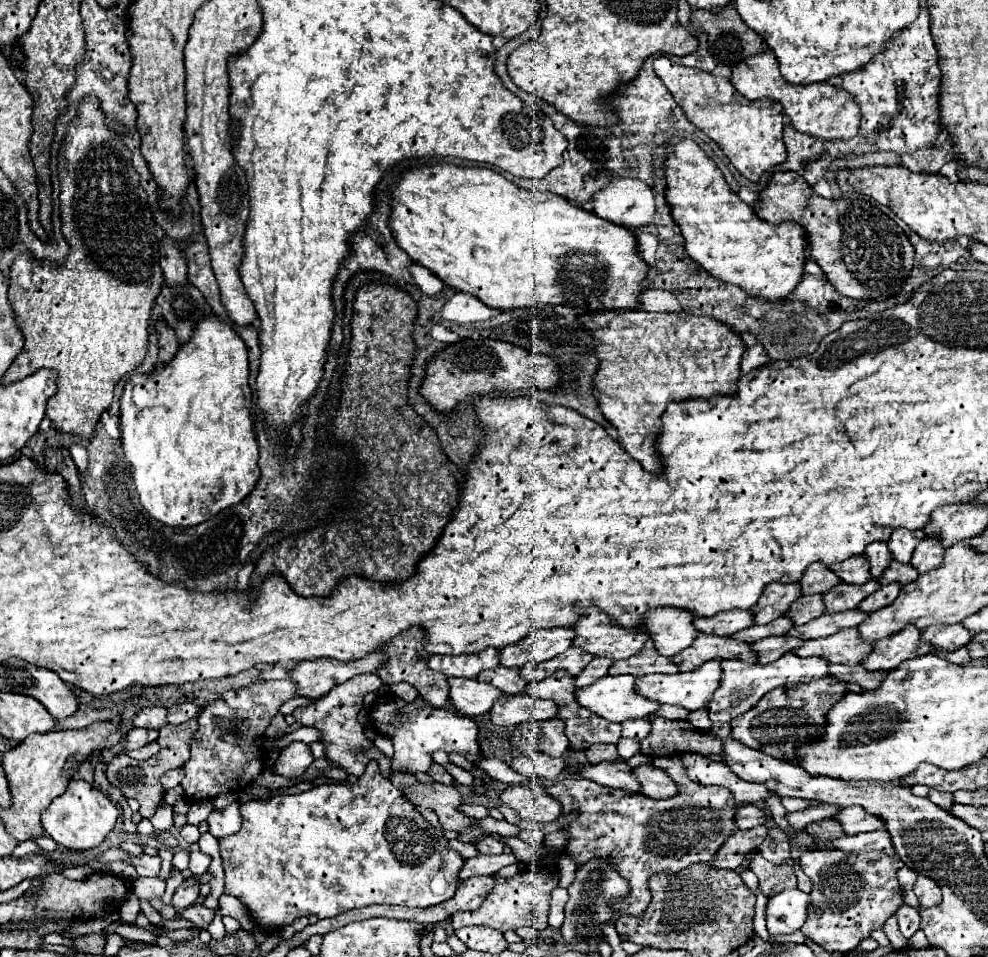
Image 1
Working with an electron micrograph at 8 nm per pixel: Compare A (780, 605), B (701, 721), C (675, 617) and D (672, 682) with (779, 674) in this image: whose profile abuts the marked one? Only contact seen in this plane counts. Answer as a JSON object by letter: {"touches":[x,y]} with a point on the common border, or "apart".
{"A":"apart","B":{"touches":[708,715]},"C":"apart","D":{"touches":[720,683]}}

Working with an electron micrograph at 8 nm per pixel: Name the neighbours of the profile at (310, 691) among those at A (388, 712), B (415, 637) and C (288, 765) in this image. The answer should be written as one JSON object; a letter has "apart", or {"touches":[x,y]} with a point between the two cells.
{"A":"apart","B":{"touches":[384,663]},"C":"apart"}

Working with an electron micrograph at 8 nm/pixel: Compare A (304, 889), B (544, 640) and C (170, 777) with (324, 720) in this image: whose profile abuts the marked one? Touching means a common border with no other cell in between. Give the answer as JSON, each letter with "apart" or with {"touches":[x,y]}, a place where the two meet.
{"A":{"touches":[378,766]},"B":"apart","C":"apart"}

